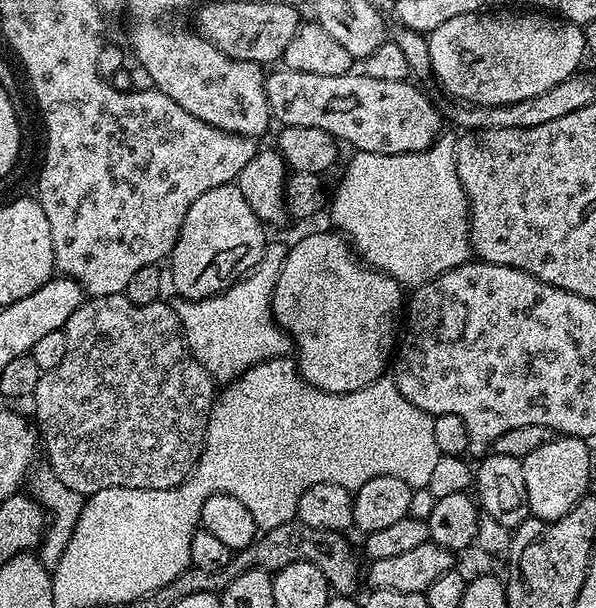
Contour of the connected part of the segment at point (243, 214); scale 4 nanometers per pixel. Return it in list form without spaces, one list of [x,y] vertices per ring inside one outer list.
[[[236,183],[220,184],[207,190],[207,194],[199,194],[199,198],[195,198],[195,202],[191,202],[191,206],[187,210],[187,218],[183,218],[179,238],[167,257],[167,265],[169,264],[167,276],[171,281],[171,288],[173,284],[173,288],[178,292],[181,300],[202,300],[225,291],[234,280],[241,279],[245,273],[250,272],[261,261],[267,247],[265,232],[267,232],[266,225],[261,223],[255,210],[251,210],[251,206],[247,206],[247,198],[243,198]]]

